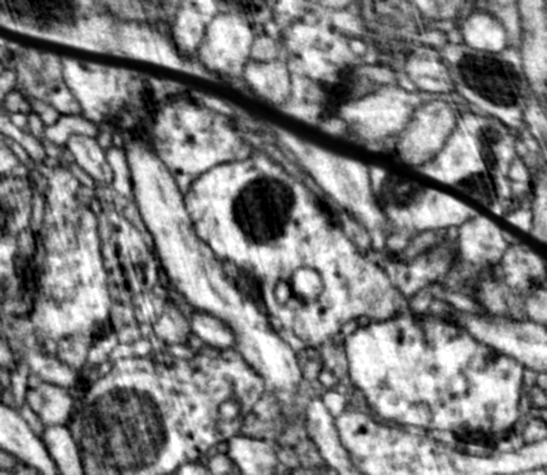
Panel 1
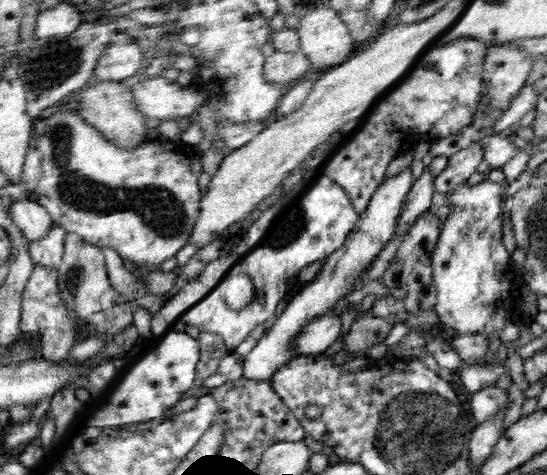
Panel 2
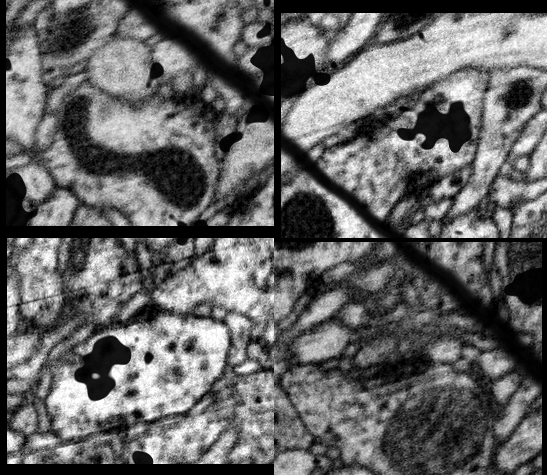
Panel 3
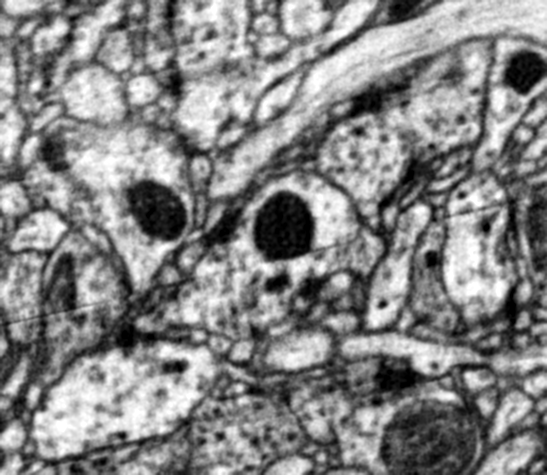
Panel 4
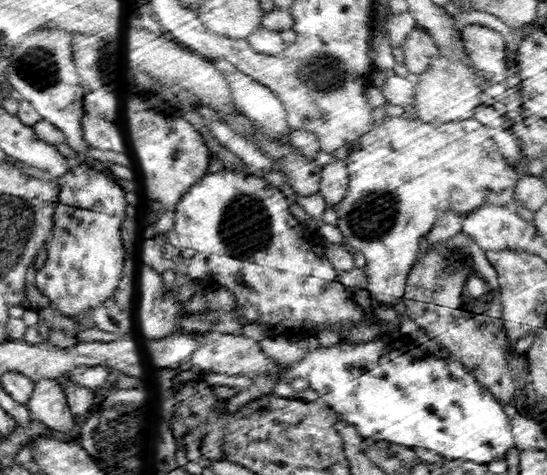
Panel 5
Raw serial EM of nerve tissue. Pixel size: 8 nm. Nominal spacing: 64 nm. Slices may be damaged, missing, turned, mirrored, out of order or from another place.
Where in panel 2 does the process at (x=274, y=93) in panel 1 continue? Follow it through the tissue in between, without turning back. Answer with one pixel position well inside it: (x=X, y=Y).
(x=281, y=68)

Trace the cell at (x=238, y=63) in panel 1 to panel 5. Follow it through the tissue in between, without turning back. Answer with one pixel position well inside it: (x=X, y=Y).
(x=232, y=13)

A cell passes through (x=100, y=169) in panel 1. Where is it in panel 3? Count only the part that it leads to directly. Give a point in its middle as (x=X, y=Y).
(x=514, y=97)

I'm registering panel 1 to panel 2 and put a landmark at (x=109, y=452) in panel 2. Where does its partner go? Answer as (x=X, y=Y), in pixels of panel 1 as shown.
(x=424, y=456)

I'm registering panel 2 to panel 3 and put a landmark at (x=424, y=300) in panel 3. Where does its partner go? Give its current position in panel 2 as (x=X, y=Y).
(x=401, y=302)

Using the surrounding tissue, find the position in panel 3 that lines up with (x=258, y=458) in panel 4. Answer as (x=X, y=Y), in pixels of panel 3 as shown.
(x=271, y=440)

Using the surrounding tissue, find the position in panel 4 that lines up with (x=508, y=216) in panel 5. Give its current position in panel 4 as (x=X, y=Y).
(x=31, y=215)

